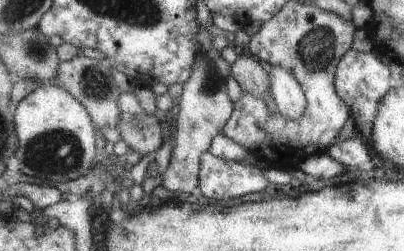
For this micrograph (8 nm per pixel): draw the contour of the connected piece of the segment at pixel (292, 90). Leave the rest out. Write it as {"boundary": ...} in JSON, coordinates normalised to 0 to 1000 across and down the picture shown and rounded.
{"boundary":[[[696,259],[666,267],[673,307],[673,339],[666,351],[668,375],[686,406],[688,438],[703,466],[743,482],[760,454],[765,394],[752,363],[750,335],[713,275]]]}

